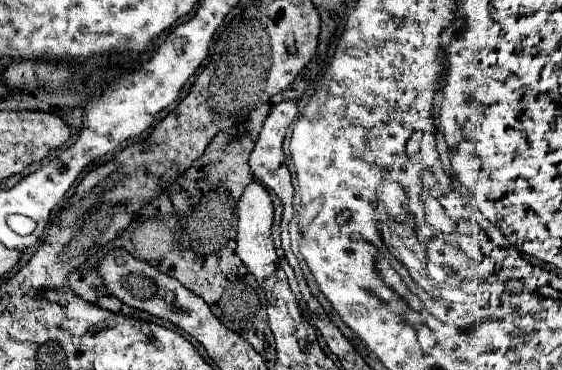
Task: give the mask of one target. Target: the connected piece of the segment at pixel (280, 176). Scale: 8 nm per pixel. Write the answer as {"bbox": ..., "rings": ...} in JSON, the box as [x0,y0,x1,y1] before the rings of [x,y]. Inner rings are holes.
{"bbox":[250,101,298,231],"rings":[[[282,101],[278,105],[272,107],[272,111],[268,113],[264,125],[262,125],[262,131],[260,131],[260,137],[254,145],[254,151],[250,153],[250,167],[254,171],[254,175],[268,187],[272,189],[282,205],[284,205],[284,215],[282,215],[282,231],[288,231],[288,223],[292,219],[292,197],[294,197],[294,187],[292,187],[292,179],[290,179],[290,171],[284,163],[284,151],[282,151],[282,141],[284,141],[284,135],[286,135],[286,129],[288,125],[292,123],[292,119],[298,115],[298,105],[296,101]]]}

